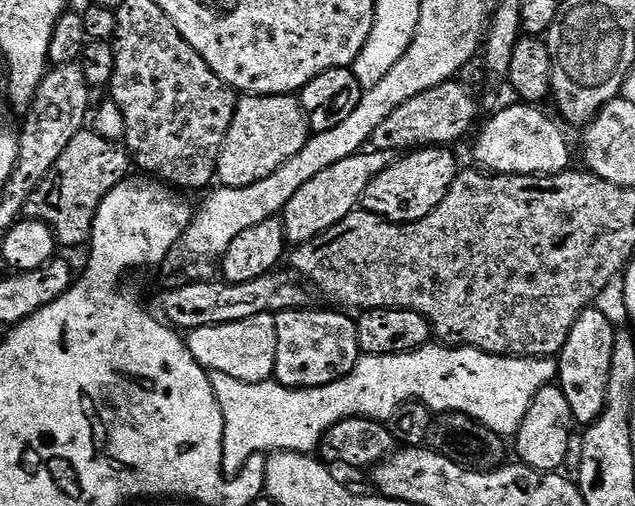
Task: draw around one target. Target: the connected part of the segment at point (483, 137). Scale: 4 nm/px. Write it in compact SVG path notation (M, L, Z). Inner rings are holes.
M534 104L506 106L499 114L494 114L486 122L482 131L477 131L478 139L474 142L474 158L483 171L492 174L559 174L571 169L570 146L566 143L566 134Z

